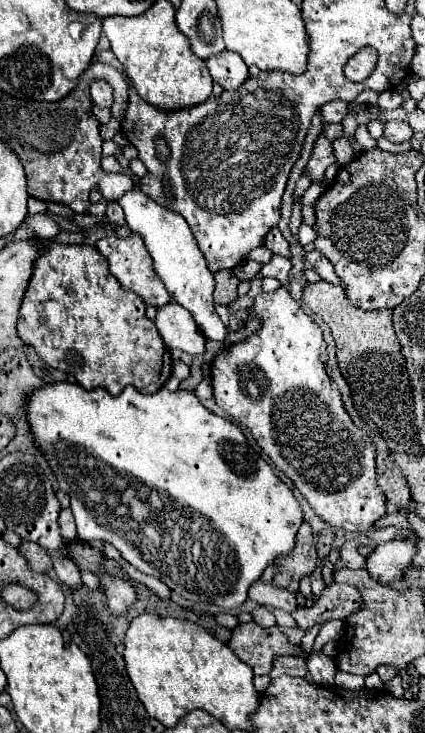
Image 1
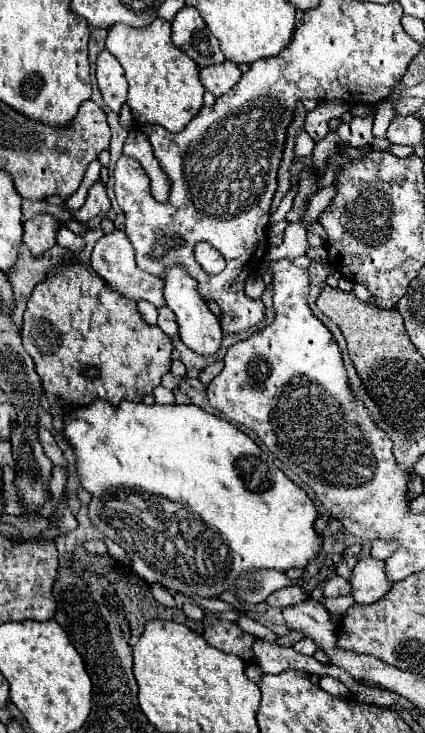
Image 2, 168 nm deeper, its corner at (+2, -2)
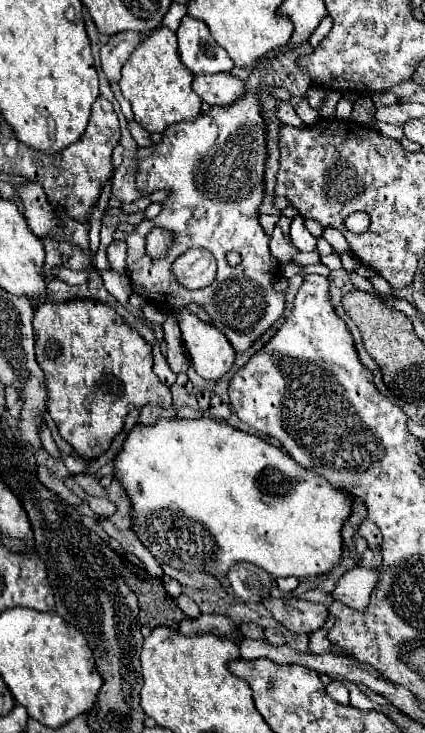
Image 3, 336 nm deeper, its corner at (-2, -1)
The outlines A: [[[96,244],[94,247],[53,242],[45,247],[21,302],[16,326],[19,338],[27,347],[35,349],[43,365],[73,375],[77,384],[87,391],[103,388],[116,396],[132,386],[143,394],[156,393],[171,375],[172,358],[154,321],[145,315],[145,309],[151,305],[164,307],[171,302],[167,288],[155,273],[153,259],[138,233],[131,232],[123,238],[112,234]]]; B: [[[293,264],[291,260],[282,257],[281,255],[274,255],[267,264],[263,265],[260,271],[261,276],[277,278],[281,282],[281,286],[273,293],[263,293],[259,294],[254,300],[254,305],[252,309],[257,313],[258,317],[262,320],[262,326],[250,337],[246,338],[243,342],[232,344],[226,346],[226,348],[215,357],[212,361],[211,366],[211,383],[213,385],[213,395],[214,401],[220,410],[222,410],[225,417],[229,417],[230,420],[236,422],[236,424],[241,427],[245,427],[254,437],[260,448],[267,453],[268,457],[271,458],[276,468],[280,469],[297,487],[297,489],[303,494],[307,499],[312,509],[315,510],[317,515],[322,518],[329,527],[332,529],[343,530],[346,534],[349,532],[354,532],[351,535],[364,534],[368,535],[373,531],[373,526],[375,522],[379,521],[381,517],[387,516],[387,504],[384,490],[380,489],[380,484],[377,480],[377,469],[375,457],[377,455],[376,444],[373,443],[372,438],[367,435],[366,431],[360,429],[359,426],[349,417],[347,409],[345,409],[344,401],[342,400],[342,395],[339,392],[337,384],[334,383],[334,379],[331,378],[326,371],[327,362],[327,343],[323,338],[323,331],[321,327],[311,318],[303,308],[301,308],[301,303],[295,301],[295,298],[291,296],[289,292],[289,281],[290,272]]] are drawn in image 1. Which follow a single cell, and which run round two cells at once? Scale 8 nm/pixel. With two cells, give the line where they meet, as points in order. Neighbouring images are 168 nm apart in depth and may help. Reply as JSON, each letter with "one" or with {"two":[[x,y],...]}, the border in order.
{"A":{"two":[[96,247],[96,250],[105,259],[108,271],[121,285],[140,296],[146,305]]},"B":"one"}

